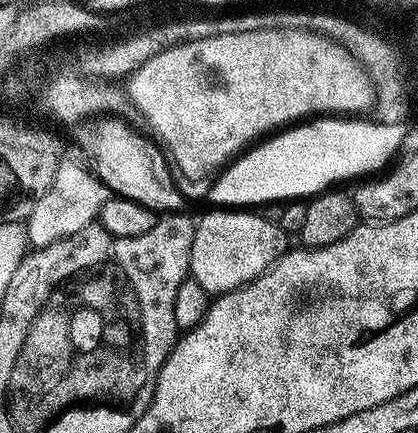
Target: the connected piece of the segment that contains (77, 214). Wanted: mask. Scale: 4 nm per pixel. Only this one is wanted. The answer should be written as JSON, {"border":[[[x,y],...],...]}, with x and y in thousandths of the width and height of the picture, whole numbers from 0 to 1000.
{"border":[[[153,370],[136,379],[122,436],[100,450],[100,460],[91,460],[81,487],[62,506],[69,568],[98,575],[134,561],[139,552],[177,543],[177,533],[196,533],[196,524],[222,517],[237,503],[244,478],[261,460],[263,439],[208,379],[201,381]]]}

